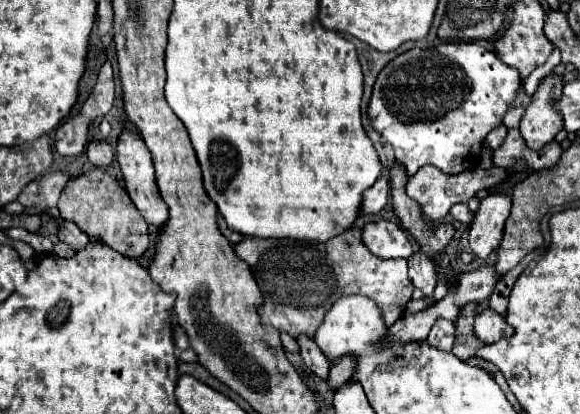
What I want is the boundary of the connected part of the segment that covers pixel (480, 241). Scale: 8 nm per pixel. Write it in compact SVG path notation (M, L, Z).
M496 191L492 193L492 197L484 197L480 201L468 235L470 247L480 259L486 259L498 247L504 223L510 215L510 205L512 199L502 191Z

